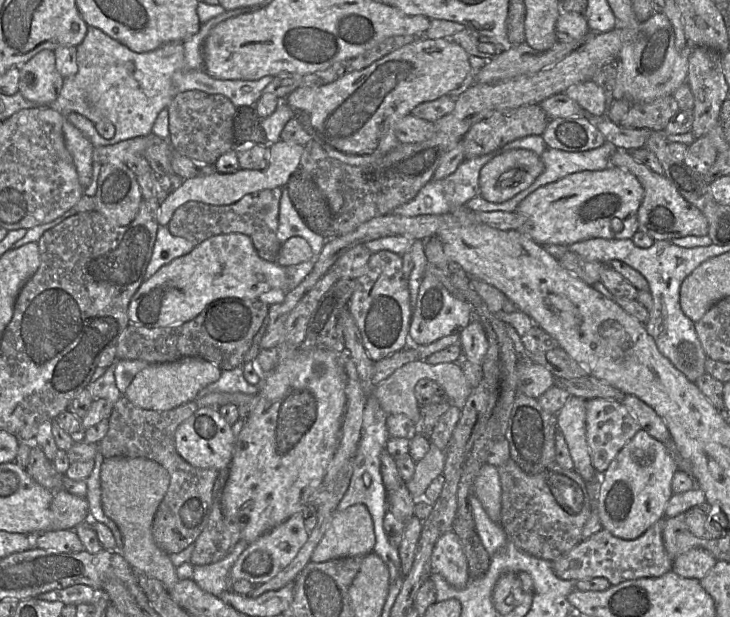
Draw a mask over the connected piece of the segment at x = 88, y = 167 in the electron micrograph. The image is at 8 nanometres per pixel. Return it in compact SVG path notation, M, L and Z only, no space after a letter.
M67 119L62 126L65 145L77 170L79 183L85 189L92 176L92 153L94 146L89 139Z

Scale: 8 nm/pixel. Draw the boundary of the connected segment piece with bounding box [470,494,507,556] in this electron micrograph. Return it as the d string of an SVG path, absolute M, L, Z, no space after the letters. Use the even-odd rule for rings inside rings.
M471 494L470 505L476 531L487 553L492 556L503 549L507 542L507 536L499 523L492 521L479 499Z

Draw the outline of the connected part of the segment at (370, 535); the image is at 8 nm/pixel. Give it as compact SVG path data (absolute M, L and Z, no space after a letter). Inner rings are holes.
M364 505L335 511L331 525L311 556L312 563L363 557L373 552L375 535L371 515Z

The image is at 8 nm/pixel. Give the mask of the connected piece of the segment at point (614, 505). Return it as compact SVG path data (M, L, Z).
M640 429L603 473L598 501L602 527L624 540L641 536L656 521L665 517L666 505L674 494L672 479L677 470L667 446Z

